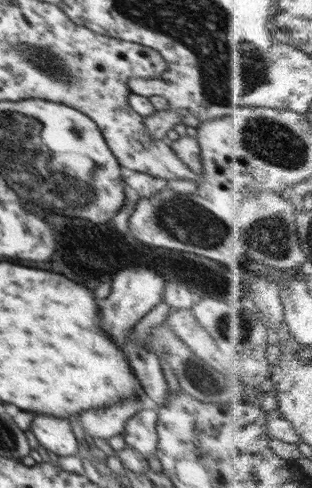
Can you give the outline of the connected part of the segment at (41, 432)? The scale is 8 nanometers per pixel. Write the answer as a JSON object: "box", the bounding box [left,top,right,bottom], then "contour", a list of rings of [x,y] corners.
{"box":[31,415,79,457],"contour":[[[39,415],[33,419],[31,431],[35,433],[40,445],[60,457],[75,456],[78,453],[79,444],[67,419]]]}

